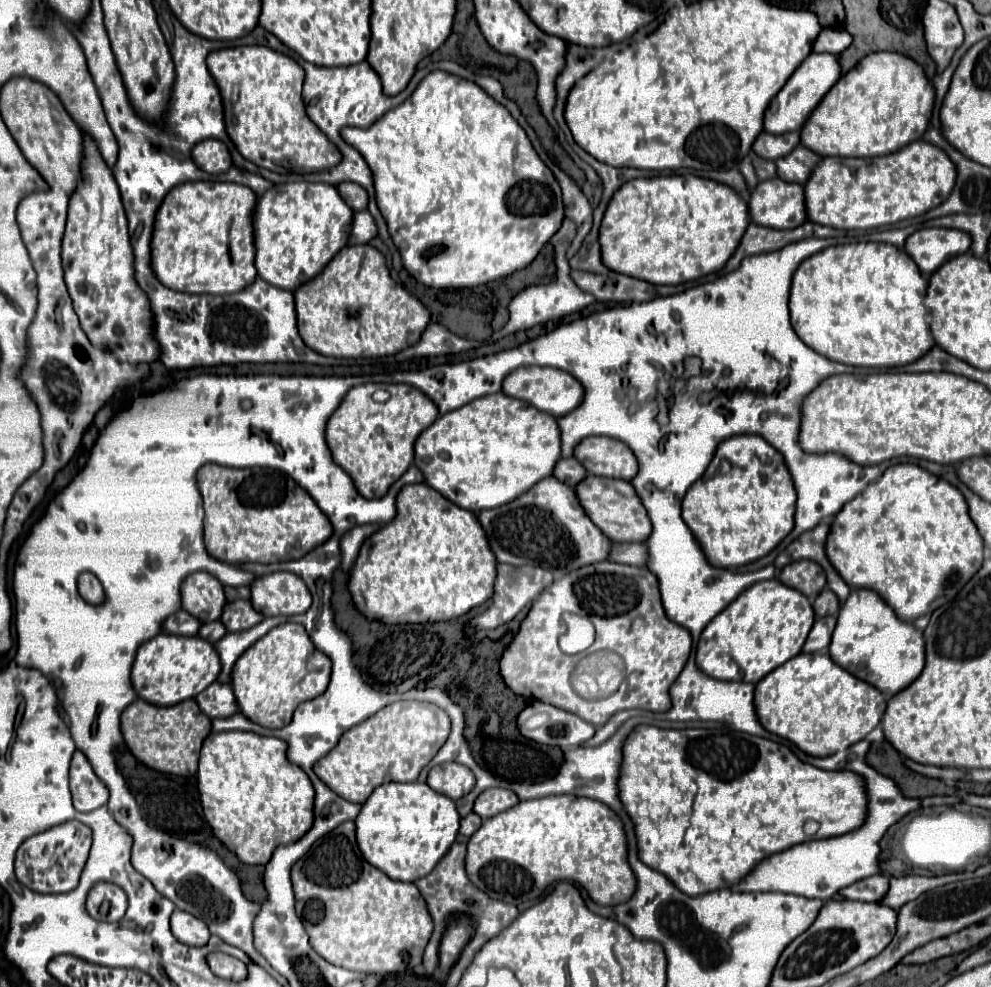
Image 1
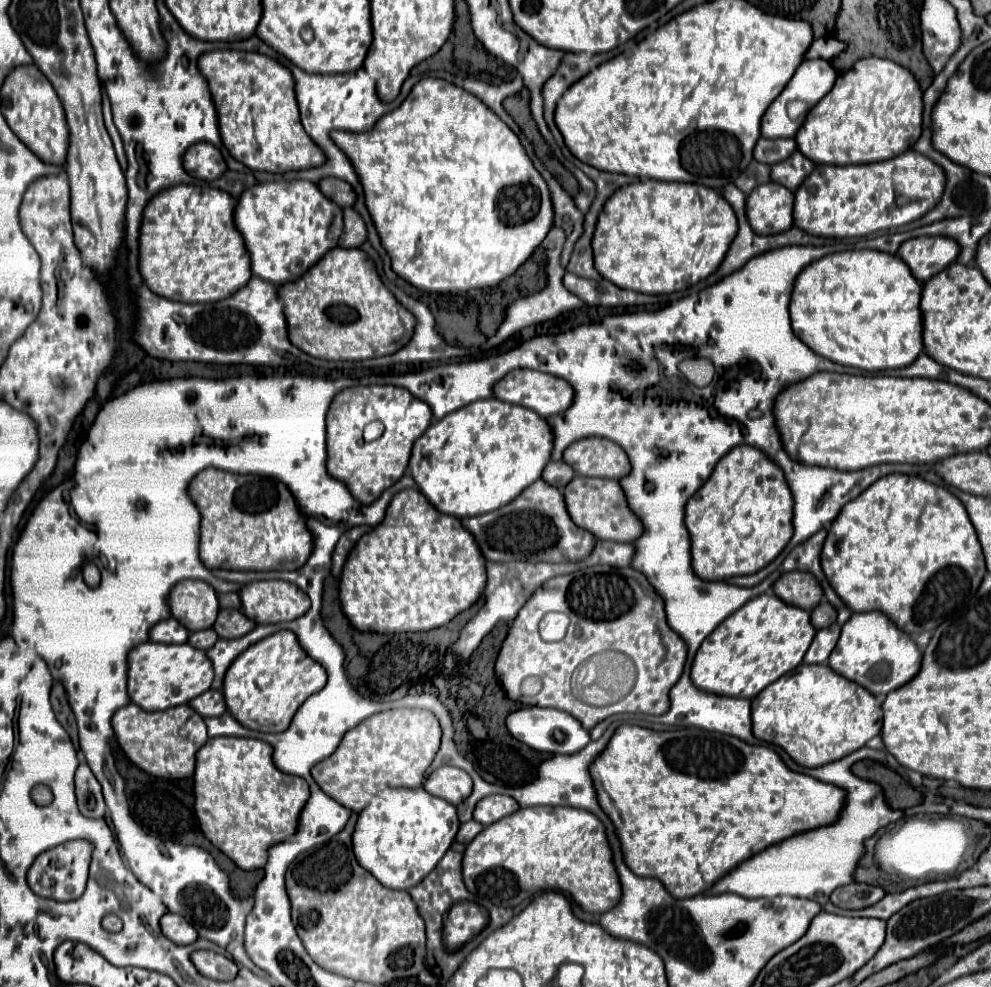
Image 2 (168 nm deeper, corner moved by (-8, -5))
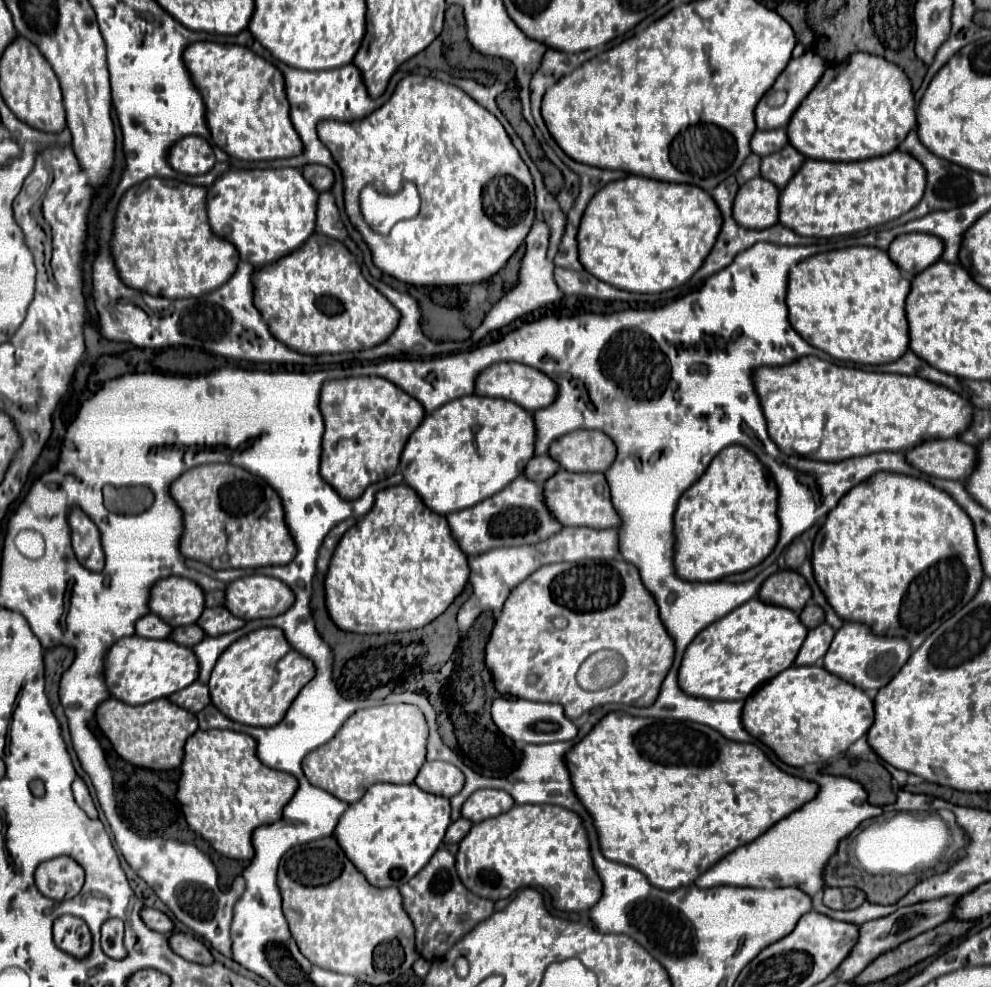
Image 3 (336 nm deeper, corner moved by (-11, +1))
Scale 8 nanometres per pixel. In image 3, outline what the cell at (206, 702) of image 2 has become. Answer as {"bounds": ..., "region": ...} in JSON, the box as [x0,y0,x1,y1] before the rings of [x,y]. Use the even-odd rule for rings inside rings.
{"bounds":[168,681,212,713],"region":[[[196,681],[194,685],[190,685],[190,687],[174,693],[174,695],[170,695],[168,699],[174,701],[176,705],[188,709],[188,711],[194,711],[194,713],[202,711],[204,707],[208,707],[208,705],[212,703],[212,701],[210,701],[208,685],[202,685],[202,683],[198,683],[198,681]]]}

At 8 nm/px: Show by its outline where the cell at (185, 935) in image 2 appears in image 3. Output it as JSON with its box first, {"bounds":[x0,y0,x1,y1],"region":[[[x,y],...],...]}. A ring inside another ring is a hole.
{"bounds":[142,909,174,933],"region":[[[144,909],[142,919],[146,925],[150,925],[150,929],[154,929],[158,933],[168,933],[174,929],[174,921],[166,913],[156,911],[156,909]]]}

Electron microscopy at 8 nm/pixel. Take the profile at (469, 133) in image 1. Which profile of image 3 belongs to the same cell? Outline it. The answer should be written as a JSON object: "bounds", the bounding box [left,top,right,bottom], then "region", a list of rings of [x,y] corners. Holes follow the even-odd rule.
{"bounds":[318,75,536,285],"region":[[[408,75],[398,83],[390,101],[380,109],[352,123],[320,121],[318,135],[342,169],[346,213],[370,245],[376,267],[404,283],[460,285],[486,281],[518,251],[526,233],[530,233],[530,225],[534,225],[536,201],[530,169],[522,161],[502,123],[456,85],[434,77]],[[404,181],[418,187],[422,201],[418,217],[398,221],[388,235],[374,233],[374,229],[362,221],[362,211],[358,209],[360,191],[366,185],[374,185],[378,193],[394,193]]]}

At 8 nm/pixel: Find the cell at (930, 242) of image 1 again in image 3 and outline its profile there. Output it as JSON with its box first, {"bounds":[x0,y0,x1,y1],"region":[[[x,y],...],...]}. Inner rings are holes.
{"bounds":[888,233,942,279],"region":[[[906,233],[892,241],[888,249],[890,259],[900,267],[902,275],[912,279],[922,269],[928,269],[942,257],[942,241],[926,233]]]}

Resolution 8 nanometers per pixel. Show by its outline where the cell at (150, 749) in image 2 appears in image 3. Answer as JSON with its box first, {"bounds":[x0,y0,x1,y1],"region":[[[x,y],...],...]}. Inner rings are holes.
{"bounds":[96,699,198,771],"region":[[[108,699],[98,711],[96,719],[104,735],[110,739],[114,751],[128,763],[152,771],[172,771],[184,761],[186,739],[198,731],[198,717],[168,699],[156,699],[146,705],[126,705],[124,701]]]}

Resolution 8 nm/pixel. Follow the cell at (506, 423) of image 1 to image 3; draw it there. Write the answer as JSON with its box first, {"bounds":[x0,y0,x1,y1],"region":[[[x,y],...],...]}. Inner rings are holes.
{"bounds":[400,395,534,515],"region":[[[482,395],[460,397],[424,417],[402,451],[400,471],[426,507],[448,515],[500,493],[520,477],[534,455],[534,437],[534,417],[520,405]]]}

